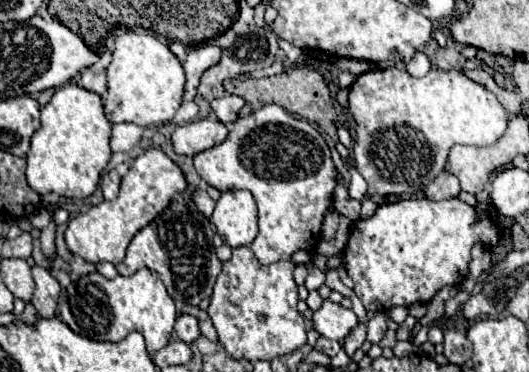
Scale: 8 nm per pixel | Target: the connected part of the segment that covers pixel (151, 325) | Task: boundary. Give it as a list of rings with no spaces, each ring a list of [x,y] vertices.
[[[142,268],[132,276],[118,276],[114,280],[108,280],[98,272],[80,276],[78,282],[66,288],[66,300],[62,302],[58,316],[74,332],[102,342],[120,342],[136,330],[144,336],[146,350],[154,354],[170,342],[176,310],[174,300],[168,296],[160,276],[148,268]]]

